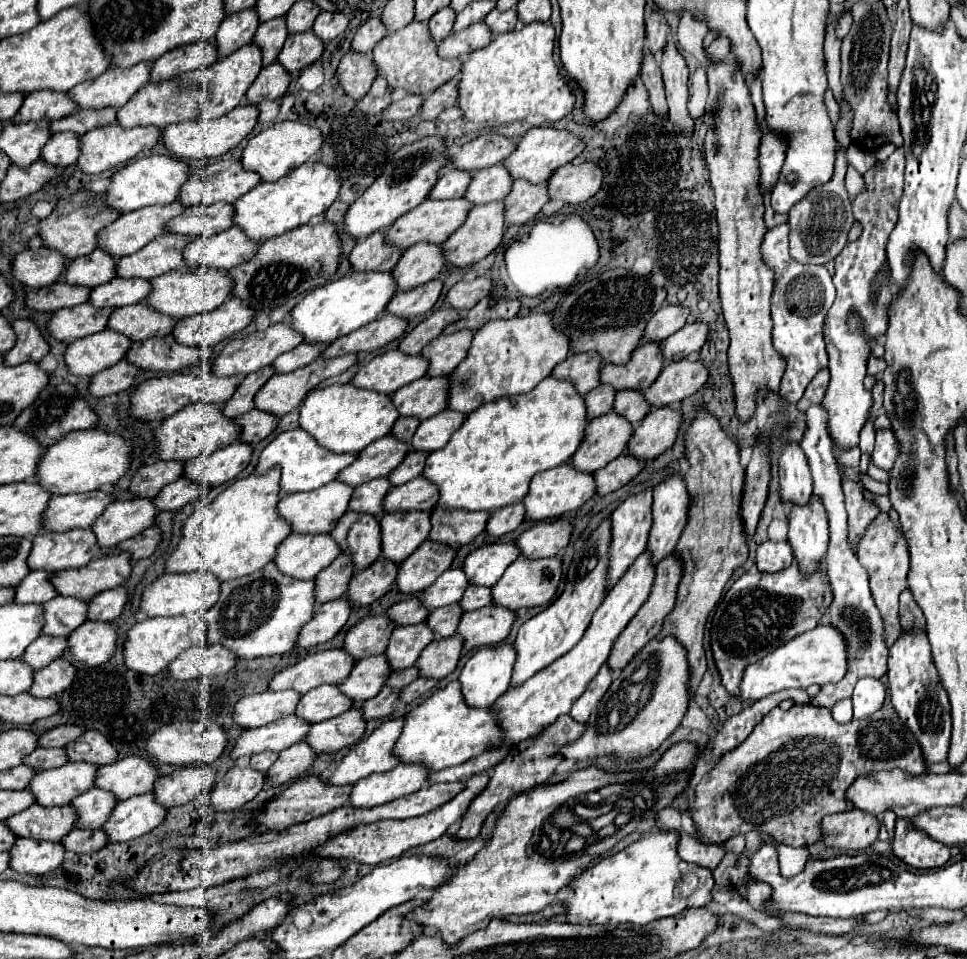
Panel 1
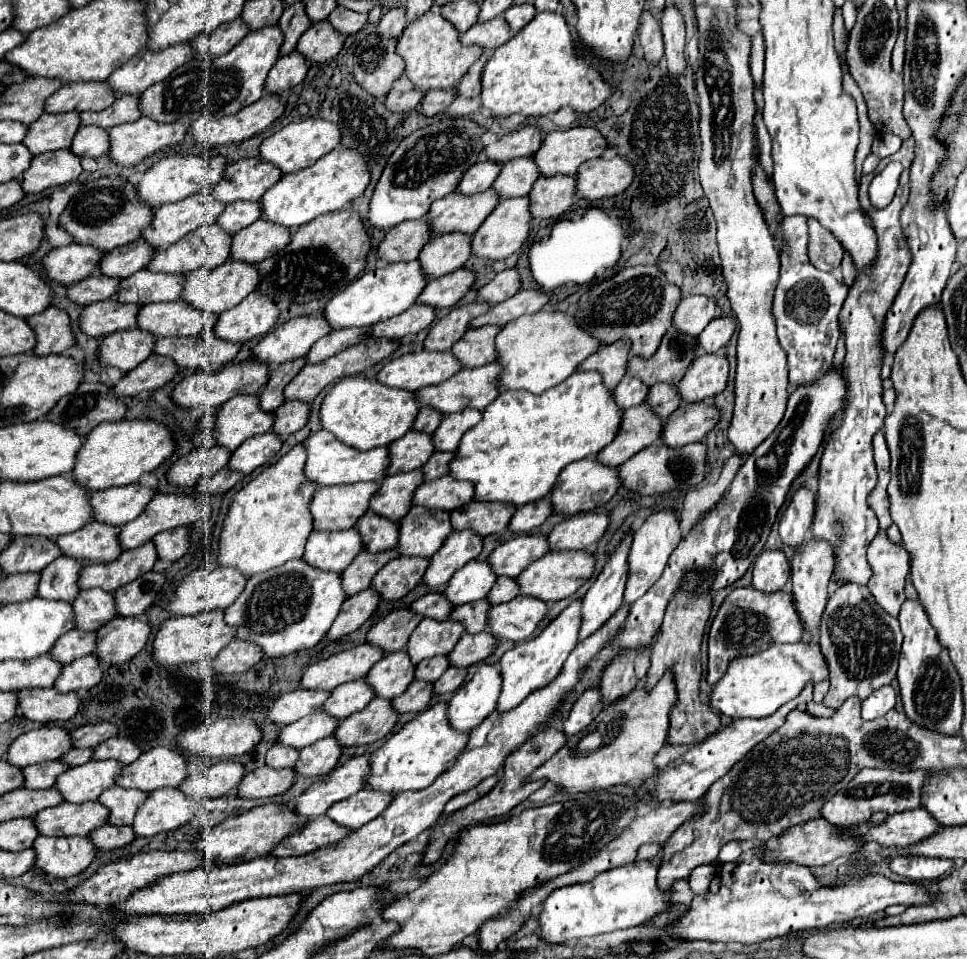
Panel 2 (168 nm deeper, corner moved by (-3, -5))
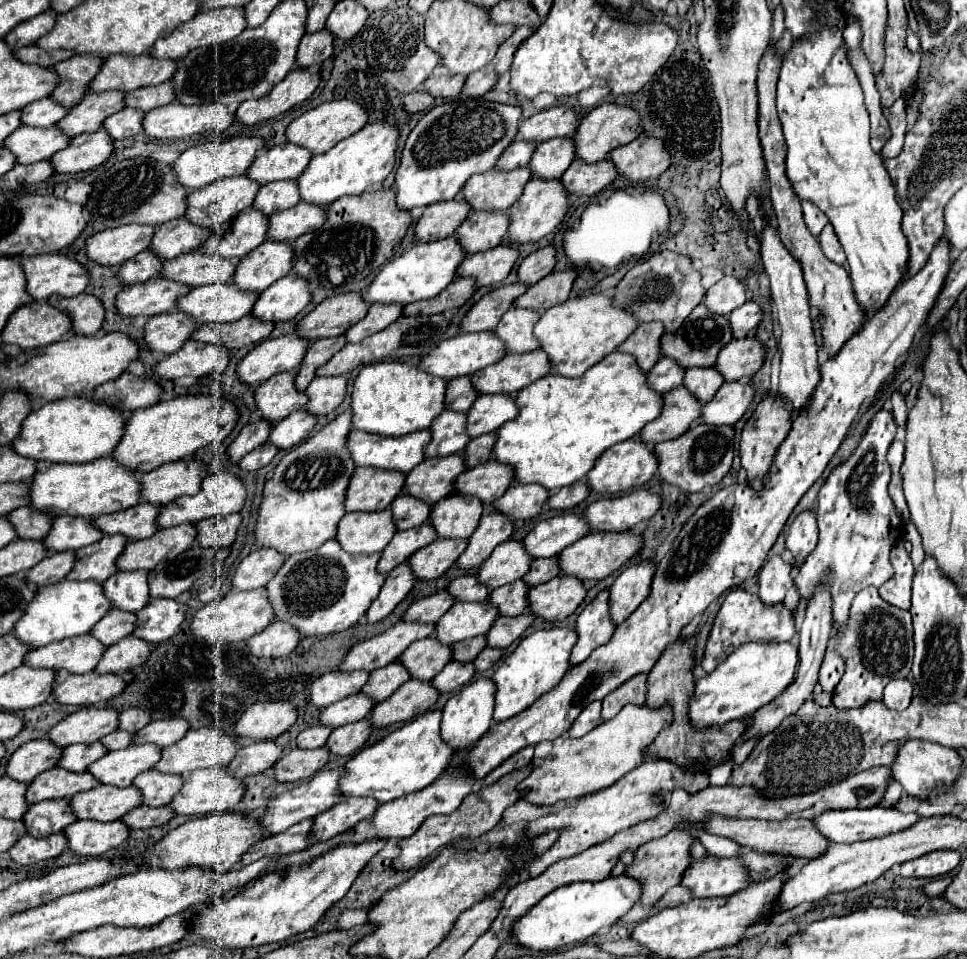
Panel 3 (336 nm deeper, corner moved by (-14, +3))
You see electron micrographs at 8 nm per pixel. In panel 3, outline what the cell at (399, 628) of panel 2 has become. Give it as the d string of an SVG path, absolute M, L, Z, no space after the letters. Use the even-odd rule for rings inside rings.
M439 591L429 597L415 601L409 611L405 613L403 621L417 621L417 623L435 623L449 607L455 603L455 597L449 591Z

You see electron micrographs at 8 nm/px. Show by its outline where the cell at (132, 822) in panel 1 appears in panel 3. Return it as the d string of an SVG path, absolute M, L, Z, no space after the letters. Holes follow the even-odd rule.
M197 769L187 777L187 783L171 801L171 807L177 815L209 815L231 811L245 795L245 781L229 775L225 769Z

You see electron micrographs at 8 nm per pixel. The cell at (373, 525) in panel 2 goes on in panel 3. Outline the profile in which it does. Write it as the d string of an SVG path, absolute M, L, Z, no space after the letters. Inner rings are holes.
M403 493L399 495L399 499L395 499L395 503L391 503L391 511L395 515L397 529L403 531L423 525L431 515L431 505L413 495Z

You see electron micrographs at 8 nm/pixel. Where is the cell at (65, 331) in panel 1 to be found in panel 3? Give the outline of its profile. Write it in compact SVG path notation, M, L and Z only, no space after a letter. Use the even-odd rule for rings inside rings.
M153 277L145 283L127 285L117 295L117 309L121 315L127 315L127 317L137 317L137 315L153 317L159 313L177 311L177 299L187 295L189 291L191 287L179 281Z

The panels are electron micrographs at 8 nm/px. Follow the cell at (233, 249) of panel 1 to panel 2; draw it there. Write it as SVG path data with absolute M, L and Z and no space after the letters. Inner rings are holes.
M256 221L236 235L232 235L232 253L230 259L242 261L242 263L258 263L268 257L272 257L276 251L284 249L288 245L290 231L284 231L284 227L272 227L272 223Z

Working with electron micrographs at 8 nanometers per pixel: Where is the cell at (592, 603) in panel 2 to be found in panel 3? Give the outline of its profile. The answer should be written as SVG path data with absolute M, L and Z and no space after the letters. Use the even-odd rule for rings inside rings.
M607 591L599 593L595 601L581 611L575 623L577 643L571 651L571 667L583 663L593 649L607 643L613 635L613 625L607 615Z

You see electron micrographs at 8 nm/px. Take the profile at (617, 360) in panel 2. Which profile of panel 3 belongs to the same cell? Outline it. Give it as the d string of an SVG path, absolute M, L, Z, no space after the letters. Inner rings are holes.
M651 321L651 323L641 323L637 331L619 347L619 351L631 353L639 367L649 371L659 359L661 359L661 337L665 329L661 321Z

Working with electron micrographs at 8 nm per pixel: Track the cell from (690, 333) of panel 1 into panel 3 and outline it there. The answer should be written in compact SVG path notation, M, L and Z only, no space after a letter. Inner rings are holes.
M747 301L739 309L735 309L731 315L731 327L733 327L733 337L745 337L751 331L757 329L757 325L763 321L763 309L759 303Z

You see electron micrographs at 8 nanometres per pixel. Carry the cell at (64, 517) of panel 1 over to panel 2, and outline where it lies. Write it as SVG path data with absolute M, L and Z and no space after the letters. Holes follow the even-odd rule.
M140 483L94 491L88 497L88 503L92 507L92 521L120 527L136 519L144 511L152 495L154 491Z

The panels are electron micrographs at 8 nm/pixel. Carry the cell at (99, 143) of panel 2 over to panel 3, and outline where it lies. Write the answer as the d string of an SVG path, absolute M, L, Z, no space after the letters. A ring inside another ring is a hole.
M125 107L119 113L111 115L103 127L113 139L127 139L127 137L137 137L143 131L143 117L145 113L139 109Z

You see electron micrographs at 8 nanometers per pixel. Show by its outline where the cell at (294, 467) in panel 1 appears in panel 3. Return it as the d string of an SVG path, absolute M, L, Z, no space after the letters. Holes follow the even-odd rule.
M351 431L347 447L357 467L383 467L409 473L425 461L425 447L431 441L431 431L415 431L399 439L371 435L367 431Z

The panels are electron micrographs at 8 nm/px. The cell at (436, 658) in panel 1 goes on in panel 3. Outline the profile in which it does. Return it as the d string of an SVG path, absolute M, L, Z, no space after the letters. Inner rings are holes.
M531 611L517 615L517 617L499 617L495 627L491 627L491 631L487 633L489 647L507 649L515 639L519 639L533 625L535 619L537 617Z

